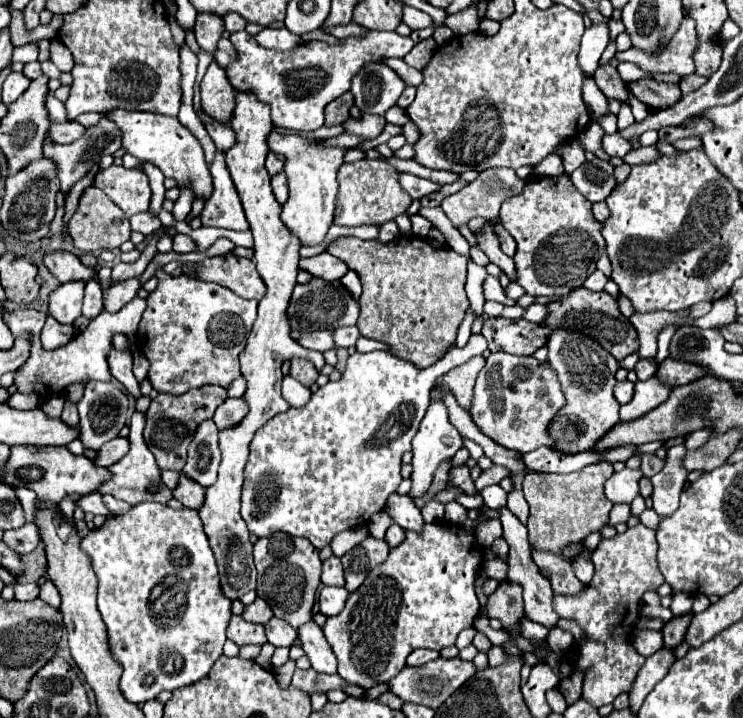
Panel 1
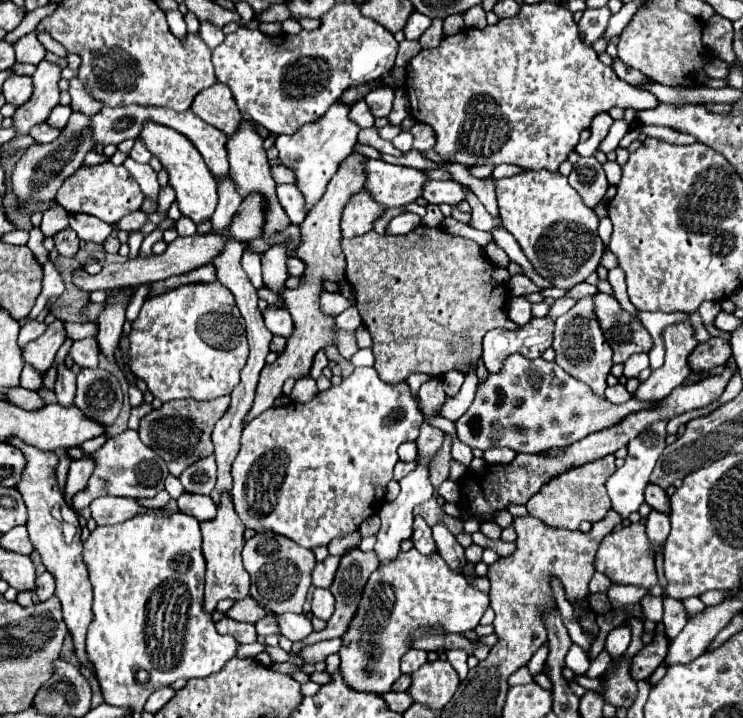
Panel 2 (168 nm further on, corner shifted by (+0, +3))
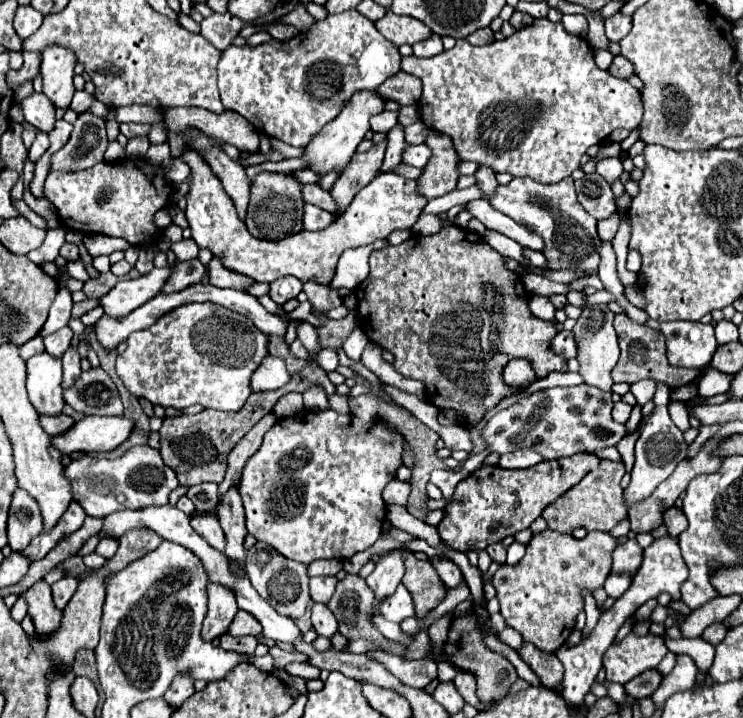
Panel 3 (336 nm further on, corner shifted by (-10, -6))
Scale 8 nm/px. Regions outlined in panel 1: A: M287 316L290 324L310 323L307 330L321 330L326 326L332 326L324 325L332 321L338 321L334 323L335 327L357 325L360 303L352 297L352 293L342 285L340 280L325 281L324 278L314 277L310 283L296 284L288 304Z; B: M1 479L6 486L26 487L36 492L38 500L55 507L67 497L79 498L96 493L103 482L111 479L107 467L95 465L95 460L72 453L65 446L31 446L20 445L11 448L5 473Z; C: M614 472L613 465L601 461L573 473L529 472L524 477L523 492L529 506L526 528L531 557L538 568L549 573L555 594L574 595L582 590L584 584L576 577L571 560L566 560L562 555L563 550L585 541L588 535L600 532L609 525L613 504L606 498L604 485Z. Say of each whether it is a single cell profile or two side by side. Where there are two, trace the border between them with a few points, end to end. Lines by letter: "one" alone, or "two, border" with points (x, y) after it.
A: one
B: one
C: two, border (531, 550), (541, 549), (561, 555)

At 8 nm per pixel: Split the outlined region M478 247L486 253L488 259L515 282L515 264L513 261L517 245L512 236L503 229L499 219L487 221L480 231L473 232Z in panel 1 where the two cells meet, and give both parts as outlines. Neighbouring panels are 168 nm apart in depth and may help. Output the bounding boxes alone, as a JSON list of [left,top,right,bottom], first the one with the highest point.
[[493,219,517,257],[473,221,516,282]]

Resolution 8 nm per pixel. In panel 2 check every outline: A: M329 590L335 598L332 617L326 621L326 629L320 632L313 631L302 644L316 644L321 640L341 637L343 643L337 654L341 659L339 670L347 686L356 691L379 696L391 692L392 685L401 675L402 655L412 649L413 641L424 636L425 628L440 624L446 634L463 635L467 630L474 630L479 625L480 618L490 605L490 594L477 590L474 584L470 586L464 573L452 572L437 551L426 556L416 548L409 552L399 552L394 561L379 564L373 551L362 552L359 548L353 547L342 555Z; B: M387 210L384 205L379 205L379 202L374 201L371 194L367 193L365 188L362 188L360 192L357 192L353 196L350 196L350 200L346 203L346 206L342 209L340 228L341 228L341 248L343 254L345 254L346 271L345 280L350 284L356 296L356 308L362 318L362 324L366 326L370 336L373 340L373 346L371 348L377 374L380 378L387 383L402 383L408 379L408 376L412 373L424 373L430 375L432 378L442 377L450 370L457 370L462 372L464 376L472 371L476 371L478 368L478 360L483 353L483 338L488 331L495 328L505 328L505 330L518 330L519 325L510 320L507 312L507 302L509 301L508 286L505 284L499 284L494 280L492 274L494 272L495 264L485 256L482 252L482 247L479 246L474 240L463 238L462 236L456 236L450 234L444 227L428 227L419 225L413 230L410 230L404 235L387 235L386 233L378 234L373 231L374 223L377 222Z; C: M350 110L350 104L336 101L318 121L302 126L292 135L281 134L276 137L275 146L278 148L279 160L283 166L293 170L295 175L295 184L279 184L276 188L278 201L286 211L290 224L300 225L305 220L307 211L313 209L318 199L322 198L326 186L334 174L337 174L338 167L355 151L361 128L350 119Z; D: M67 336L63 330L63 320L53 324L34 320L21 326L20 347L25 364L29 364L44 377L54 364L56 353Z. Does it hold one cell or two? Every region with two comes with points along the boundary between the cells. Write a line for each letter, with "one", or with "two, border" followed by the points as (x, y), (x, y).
A: two, border (380, 564), (367, 578), (349, 627), (340, 636)
B: two, border (372, 231), (370, 230), (353, 237), (343, 237)
C: two, border (295, 184), (305, 200), (306, 211)
D: two, border (48, 326), (43, 333), (21, 347)

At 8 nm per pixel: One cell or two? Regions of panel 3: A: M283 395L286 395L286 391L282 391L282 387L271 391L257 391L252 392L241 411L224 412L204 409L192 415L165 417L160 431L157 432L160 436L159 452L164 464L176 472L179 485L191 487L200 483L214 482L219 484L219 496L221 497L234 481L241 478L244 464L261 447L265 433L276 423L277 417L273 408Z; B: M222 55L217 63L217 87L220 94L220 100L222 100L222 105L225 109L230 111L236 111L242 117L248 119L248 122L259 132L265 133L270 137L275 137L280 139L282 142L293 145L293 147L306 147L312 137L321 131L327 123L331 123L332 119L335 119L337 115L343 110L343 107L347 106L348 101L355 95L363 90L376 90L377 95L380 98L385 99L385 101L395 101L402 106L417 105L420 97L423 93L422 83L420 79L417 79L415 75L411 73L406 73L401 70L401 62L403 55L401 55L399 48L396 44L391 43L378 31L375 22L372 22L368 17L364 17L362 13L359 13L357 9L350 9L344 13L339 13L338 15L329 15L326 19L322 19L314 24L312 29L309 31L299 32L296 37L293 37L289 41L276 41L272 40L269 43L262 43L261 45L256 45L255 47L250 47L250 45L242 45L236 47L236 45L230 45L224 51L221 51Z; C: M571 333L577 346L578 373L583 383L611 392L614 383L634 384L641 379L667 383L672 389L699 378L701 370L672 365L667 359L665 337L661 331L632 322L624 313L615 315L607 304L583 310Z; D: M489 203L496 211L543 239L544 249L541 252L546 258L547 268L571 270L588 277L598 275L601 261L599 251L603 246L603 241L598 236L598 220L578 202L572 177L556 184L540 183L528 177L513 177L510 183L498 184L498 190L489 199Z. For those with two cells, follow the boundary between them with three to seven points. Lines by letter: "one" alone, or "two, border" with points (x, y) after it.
A: two, border (272, 412), (269, 411), (262, 416), (231, 448), (227, 454), (224, 478), (219, 484)
B: two, border (401, 70), (387, 79), (374, 89)
C: two, border (615, 315), (612, 325), (620, 351), (617, 363), (610, 373), (611, 378), (615, 381)
D: one

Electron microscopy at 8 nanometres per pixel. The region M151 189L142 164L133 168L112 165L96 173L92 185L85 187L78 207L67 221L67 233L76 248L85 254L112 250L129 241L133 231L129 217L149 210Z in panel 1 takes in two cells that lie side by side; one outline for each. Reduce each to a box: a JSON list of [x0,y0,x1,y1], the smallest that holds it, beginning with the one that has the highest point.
[[93,164,151,218],[66,184,133,254]]

